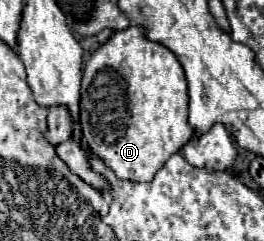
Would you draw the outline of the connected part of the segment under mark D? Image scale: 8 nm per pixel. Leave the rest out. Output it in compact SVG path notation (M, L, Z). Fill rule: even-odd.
M141 26L115 32L93 52L83 70L79 108L83 140L121 180L151 182L169 156L179 152L193 138L193 128L187 122L187 80L183 68L173 54L165 54L165 46L145 40L145 30Z

